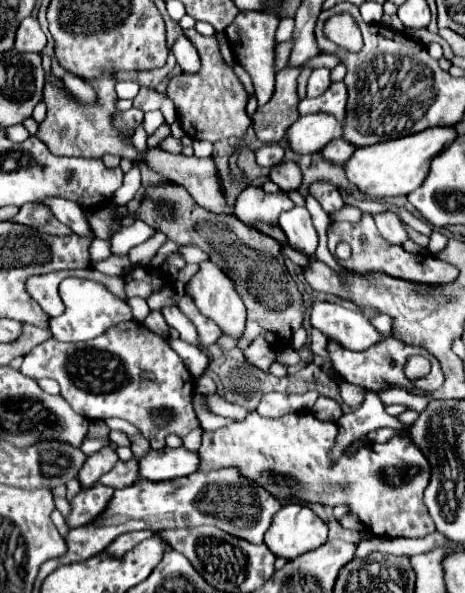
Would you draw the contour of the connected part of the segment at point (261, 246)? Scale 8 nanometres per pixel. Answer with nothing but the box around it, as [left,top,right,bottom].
[126,183,306,351]

